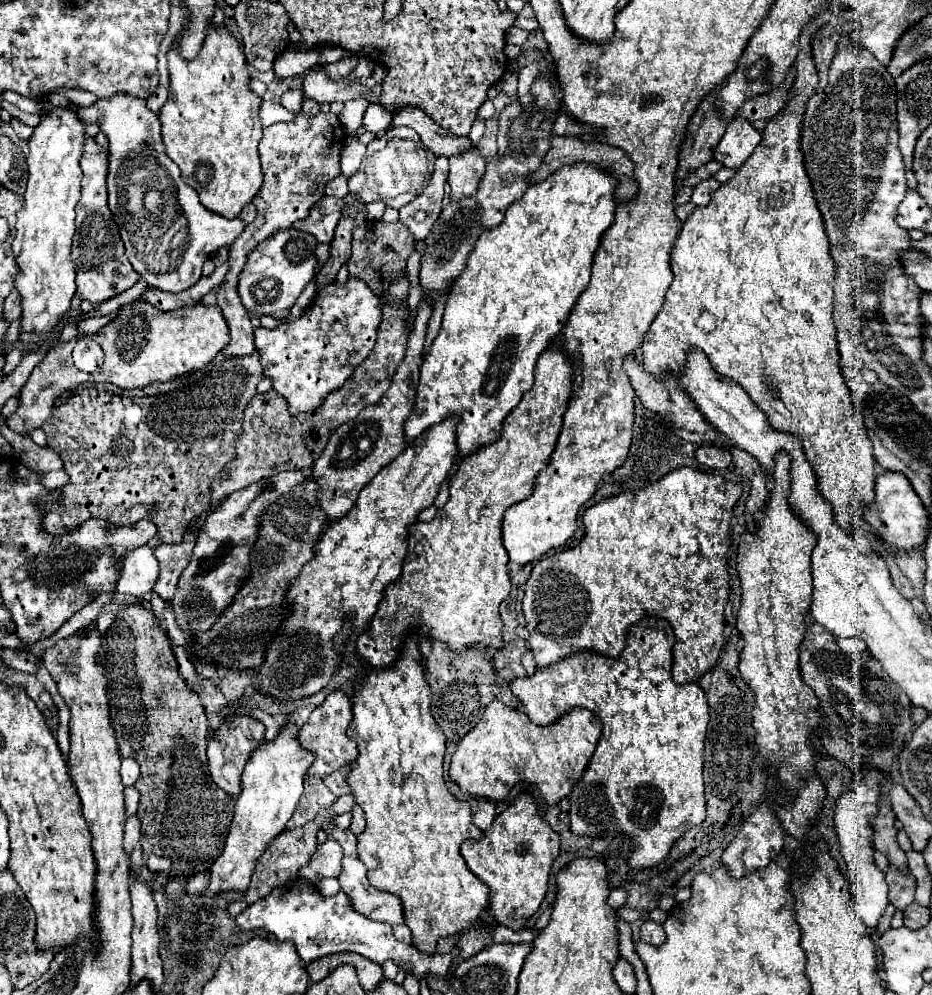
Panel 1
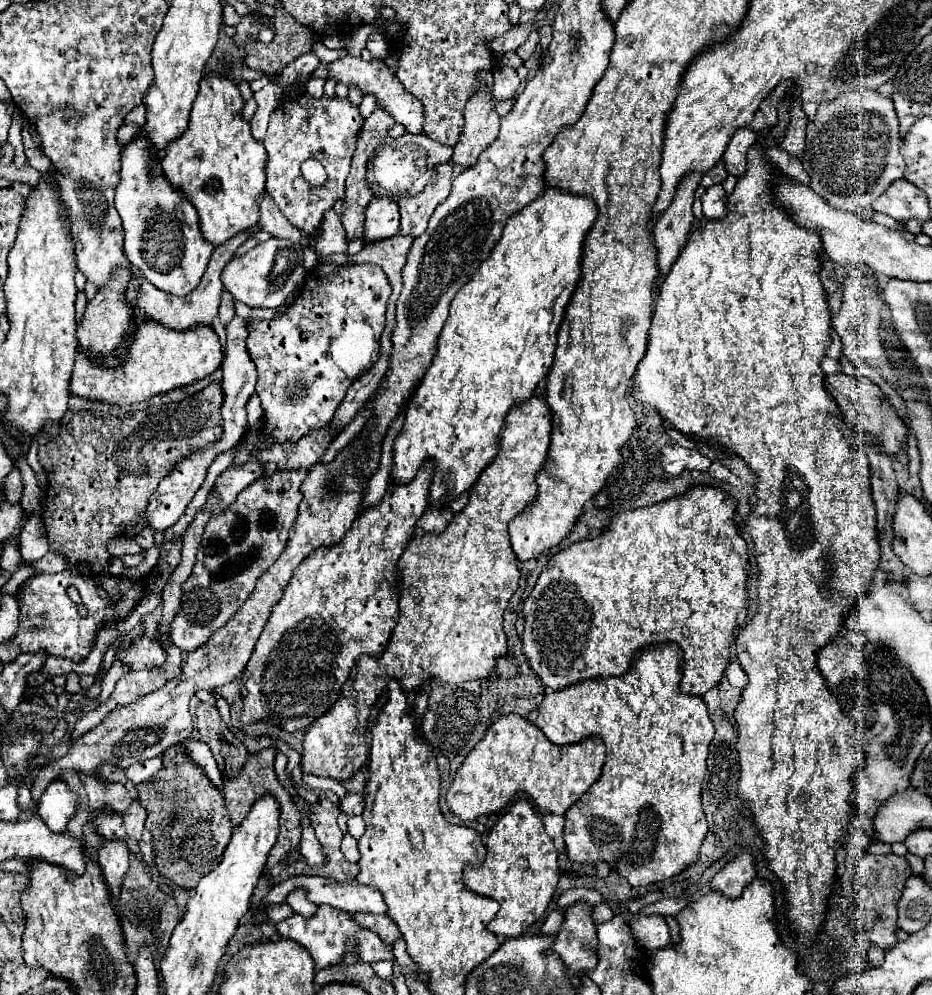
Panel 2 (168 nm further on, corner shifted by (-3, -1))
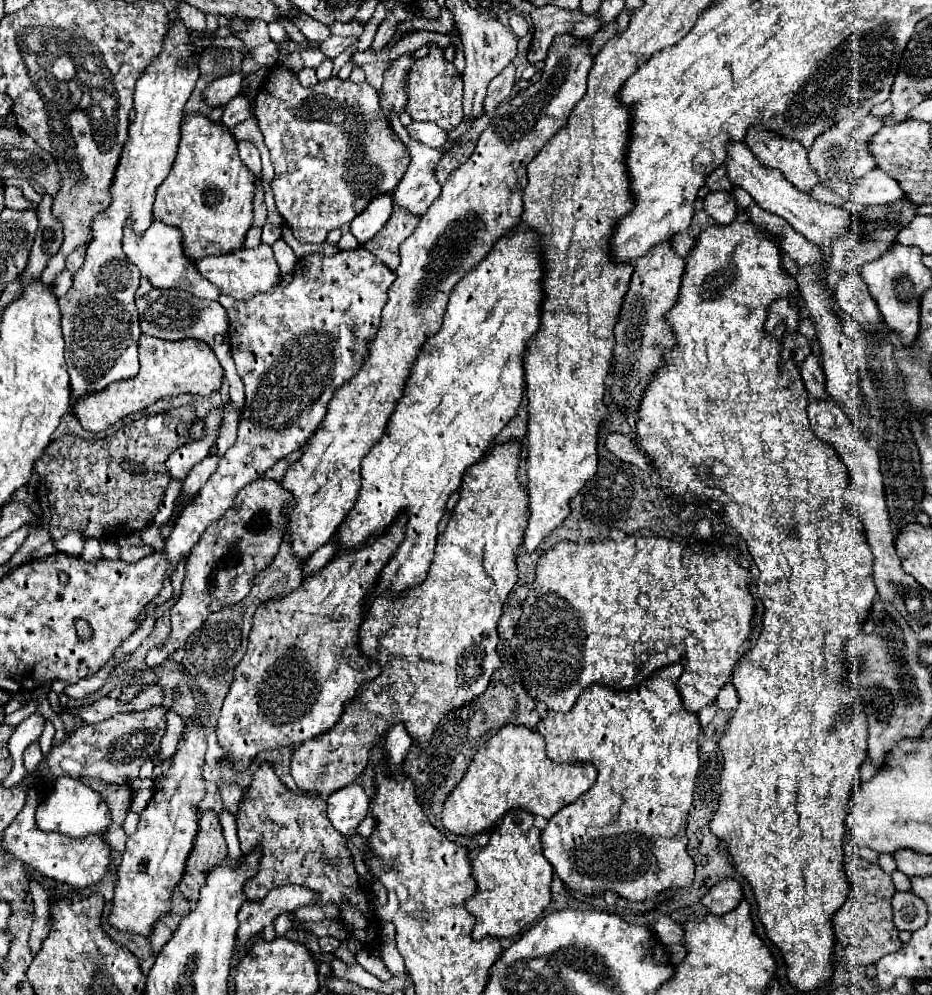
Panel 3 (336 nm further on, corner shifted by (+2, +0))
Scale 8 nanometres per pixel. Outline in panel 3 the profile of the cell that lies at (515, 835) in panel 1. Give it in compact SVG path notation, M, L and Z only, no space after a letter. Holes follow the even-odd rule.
M522 808L508 810L492 830L490 842L472 862L472 876L478 886L476 896L466 900L468 912L476 916L472 938L514 938L522 934L550 904L552 866L542 856L540 830L534 826L534 814Z

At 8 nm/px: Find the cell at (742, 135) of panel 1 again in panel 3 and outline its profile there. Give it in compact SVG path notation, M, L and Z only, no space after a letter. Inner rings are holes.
M730 142L726 166L728 166L730 182L734 182L736 186L750 192L750 196L756 200L756 204L760 208L782 216L796 232L806 236L812 244L828 246L834 238L838 238L838 234L846 234L846 226L850 226L850 212L846 212L838 206L822 204L818 200L814 200L812 196L806 198L806 194L802 194L800 190L794 190L794 186L790 186L790 182L786 182L786 178L782 178L782 174L778 174L778 170L766 170L766 166L762 166L754 158L752 150L746 144Z

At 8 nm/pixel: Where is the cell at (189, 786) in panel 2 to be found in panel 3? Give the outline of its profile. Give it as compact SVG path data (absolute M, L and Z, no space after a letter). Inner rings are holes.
M200 812L198 834L194 840L194 850L190 862L186 864L186 874L178 884L178 890L186 900L196 902L198 892L206 882L206 874L226 860L226 840L222 836L220 820L214 812Z

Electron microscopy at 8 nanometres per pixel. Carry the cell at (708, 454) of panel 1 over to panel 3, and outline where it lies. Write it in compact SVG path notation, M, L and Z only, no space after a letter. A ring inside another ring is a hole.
M612 432L612 434L606 436L604 444L606 444L608 452L614 454L616 458L620 458L624 462L630 462L630 464L636 464L646 472L652 472L650 466L646 466L646 458L642 458L642 454L638 454L638 450L634 450L634 440L628 440L626 436L622 436L618 432Z

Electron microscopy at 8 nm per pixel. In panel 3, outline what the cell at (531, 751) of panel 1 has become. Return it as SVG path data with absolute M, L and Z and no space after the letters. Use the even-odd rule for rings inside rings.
M506 724L484 746L478 748L462 782L452 790L444 804L442 824L458 836L476 836L488 832L510 808L530 810L534 816L552 818L566 804L580 798L596 780L596 768L590 764L554 764L544 750L544 738L516 724Z

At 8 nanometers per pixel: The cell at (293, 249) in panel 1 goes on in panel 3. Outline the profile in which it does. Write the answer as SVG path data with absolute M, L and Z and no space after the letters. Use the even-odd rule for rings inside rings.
M260 244L256 248L242 248L230 254L222 254L218 258L200 258L196 260L196 270L214 286L218 286L222 294L238 300L250 298L250 294L256 294L260 290L270 290L270 286L280 282L280 268L268 244Z

